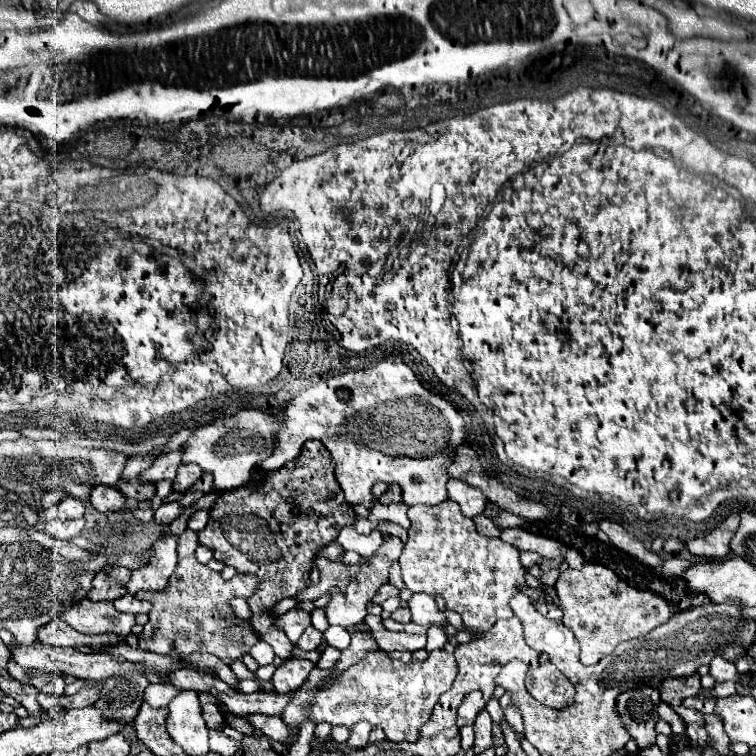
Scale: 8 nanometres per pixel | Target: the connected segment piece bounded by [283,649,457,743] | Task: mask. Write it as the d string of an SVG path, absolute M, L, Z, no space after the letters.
M369 651L359 663L351 665L345 673L321 691L301 689L287 705L283 719L297 727L305 719L327 721L331 725L355 725L357 721L369 721L373 727L381 727L389 741L417 741L423 723L427 723L433 705L439 695L451 689L457 675L455 657L447 651L429 653L425 661L411 659L409 663L391 659L385 651Z

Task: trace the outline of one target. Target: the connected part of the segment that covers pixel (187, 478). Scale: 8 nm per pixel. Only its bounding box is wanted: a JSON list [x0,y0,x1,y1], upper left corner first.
[173,463,203,493]

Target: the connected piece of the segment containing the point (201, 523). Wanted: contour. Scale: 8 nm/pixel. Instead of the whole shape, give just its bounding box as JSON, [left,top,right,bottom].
[187,511,209,531]

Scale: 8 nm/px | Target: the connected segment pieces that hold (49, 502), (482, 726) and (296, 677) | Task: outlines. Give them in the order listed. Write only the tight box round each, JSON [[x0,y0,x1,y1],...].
[[41,489,65,509],[473,709,493,755],[273,659,315,693]]

